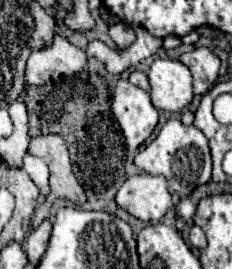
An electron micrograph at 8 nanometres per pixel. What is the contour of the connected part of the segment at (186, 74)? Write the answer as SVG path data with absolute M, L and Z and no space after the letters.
M156 58L148 72L150 98L156 110L182 112L194 98L190 70L180 60Z

